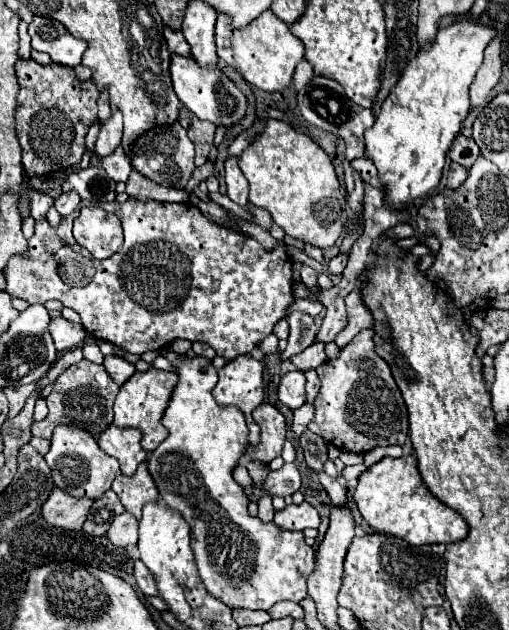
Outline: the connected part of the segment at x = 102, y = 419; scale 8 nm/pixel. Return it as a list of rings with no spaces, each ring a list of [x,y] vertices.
[[[83,359],[77,365],[71,365],[63,375],[59,375],[57,383],[53,385],[53,391],[47,397],[49,415],[45,421],[33,423],[31,427],[33,435],[51,439],[53,429],[57,425],[75,425],[95,435],[95,439],[99,439],[99,435],[109,427],[109,423],[113,423],[113,401],[117,391],[119,391],[119,385],[113,383],[105,367],[95,365],[87,359]]]

